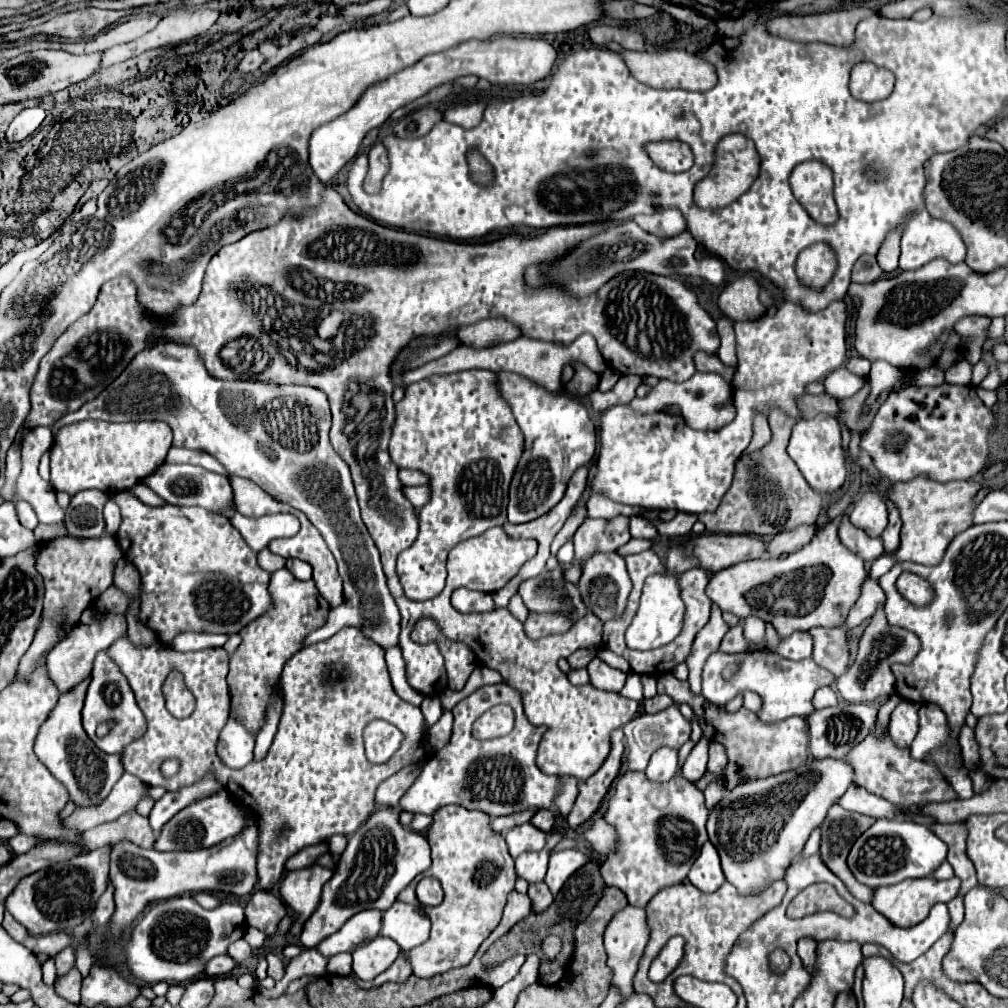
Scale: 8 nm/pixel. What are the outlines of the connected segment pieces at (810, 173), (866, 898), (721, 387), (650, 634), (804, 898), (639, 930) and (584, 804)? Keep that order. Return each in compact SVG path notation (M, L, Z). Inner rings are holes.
M816 160L802 162L794 168L790 176L790 186L795 198L818 224L836 224L840 216L832 196L830 168Z
M834 804L834 806L830 808L830 812L828 812L824 824L822 824L822 844L820 844L822 860L824 860L826 866L828 866L828 868L830 868L830 870L832 870L832 872L834 872L834 874L846 884L846 888L850 890L850 894L852 894L854 898L858 898L860 902L864 902L864 904L870 904L870 902L872 902L874 890L868 888L868 886L864 886L864 884L860 884L858 880L854 880L852 872L850 872L848 866L846 866L846 856L848 856L848 852L850 852L854 840L856 840L864 830L868 830L874 822L876 822L876 818L872 818L872 816L864 816L864 814L848 812L848 810L844 810L842 806Z
M698 372L682 384L674 384L674 382L666 382L666 379L661 379L656 386L652 387L647 396L635 397L627 405L634 408L638 414L651 414L664 410L666 404L676 404L676 406L680 406L682 417L692 428L718 430L718 428L726 426L730 420L734 420L734 416L736 416L734 408L728 404L730 400L732 400L732 386L722 374ZM666 386L668 386L668 392L666 392Z
M672 546L666 558L666 566L668 566L668 574L660 576L650 576L645 581L638 612L632 620L632 624L626 630L626 644L632 650L652 650L658 646L668 644L670 640L674 640L678 636L678 632L682 630L682 616L684 616L684 604L680 600L680 592L678 592L678 584L676 584L676 574L686 572L694 566L698 566L696 560L686 558L682 554L680 546Z
M812 884L808 888L804 888L788 906L788 916L790 918L802 918L806 914L814 914L814 912L822 912L822 910L830 910L830 912L838 912L842 916L850 916L850 912L854 912L854 908L850 908L850 904L840 898L840 894L836 892L834 886L830 884Z
M628 904L624 910L616 912L614 918L610 920L610 924L606 926L604 948L606 948L606 954L608 954L608 964L614 972L612 984L616 984L622 990L624 996L632 994L632 978L638 970L638 960L642 958L642 952L646 948L648 938L650 938L650 926L648 926L644 908L636 908L636 906Z
M614 730L610 734L610 754L600 766L596 774L592 774L588 780L578 782L578 798L574 802L574 808L566 816L570 828L578 828L582 822L586 822L600 806L600 800L608 792L612 780L618 774L622 758L622 730Z

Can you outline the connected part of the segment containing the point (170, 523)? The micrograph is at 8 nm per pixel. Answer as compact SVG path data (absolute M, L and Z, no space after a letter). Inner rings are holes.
M118 492L116 494L116 502L120 504L120 510L122 510L122 526L120 530L116 532L116 540L122 548L122 552L136 564L136 568L140 570L140 576L142 576L142 604L140 604L140 616L142 616L142 622L152 628L158 638L162 642L166 642L170 646L170 636L172 634L178 634L178 632L184 632L184 630L194 630L194 632L212 632L212 634L236 634L240 632L246 624L250 624L252 620L260 618L264 612L268 612L274 602L272 602L272 596L268 592L268 582L270 582L270 574L258 566L258 552L254 552L244 540L242 540L242 534L232 528L230 520L222 514L214 514L214 512L206 512L204 508L198 508L198 506L172 506L172 504L166 504L166 506L146 506L142 504L138 498L134 498L132 494L128 492Z

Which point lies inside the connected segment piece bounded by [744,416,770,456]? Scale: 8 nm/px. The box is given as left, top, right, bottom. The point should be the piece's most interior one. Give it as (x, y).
(761, 431)

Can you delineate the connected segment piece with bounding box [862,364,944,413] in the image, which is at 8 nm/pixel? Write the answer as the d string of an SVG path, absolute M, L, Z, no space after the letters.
M872 364L872 370L868 374L870 382L870 396L866 398L863 413L867 413L876 399L892 388L902 388L902 386L932 386L932 384L942 384L944 382L944 372L934 366L928 368L926 372L904 372L898 370L890 364Z

